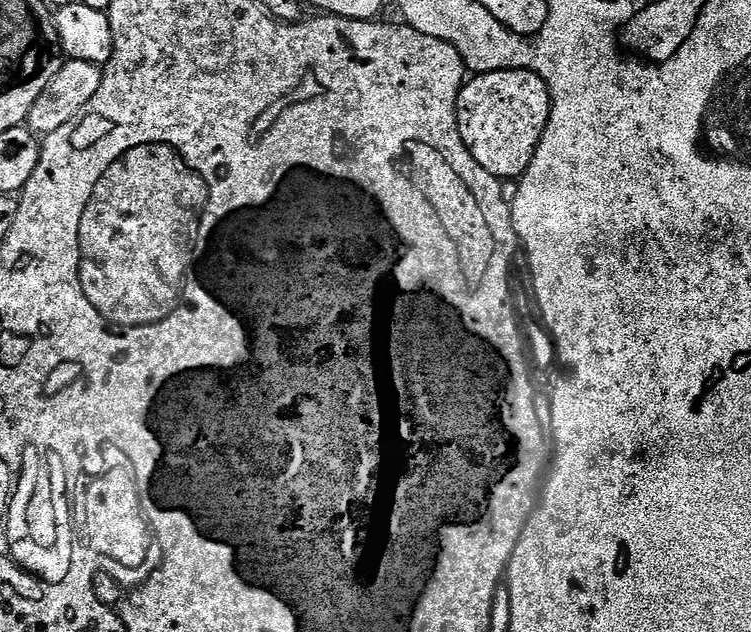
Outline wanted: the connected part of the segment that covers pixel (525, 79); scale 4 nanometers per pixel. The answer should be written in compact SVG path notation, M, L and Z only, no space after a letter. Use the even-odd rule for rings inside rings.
M501 68L499 70L489 70L486 72L481 72L479 74L473 75L471 77L472 81L469 82L468 85L465 86L464 89L457 91L455 93L455 98L456 98L456 115L454 117L454 128L455 131L458 133L458 140L459 140L459 132L460 132L460 140L462 143L464 143L464 148L466 151L469 152L470 155L472 155L472 160L474 163L477 164L478 167L481 169L479 170L481 173L487 174L489 176L495 176L497 180L501 182L507 182L507 180L512 180L515 181L517 178L523 176L524 171L530 166L530 162L534 158L534 154L536 153L536 148L538 145L540 145L540 139L542 138L542 134L544 133L544 127L548 124L548 115L550 114L550 110L552 109L552 99L548 97L548 88L545 86L544 83L539 80L538 77L535 76L532 72L527 72L525 68Z

